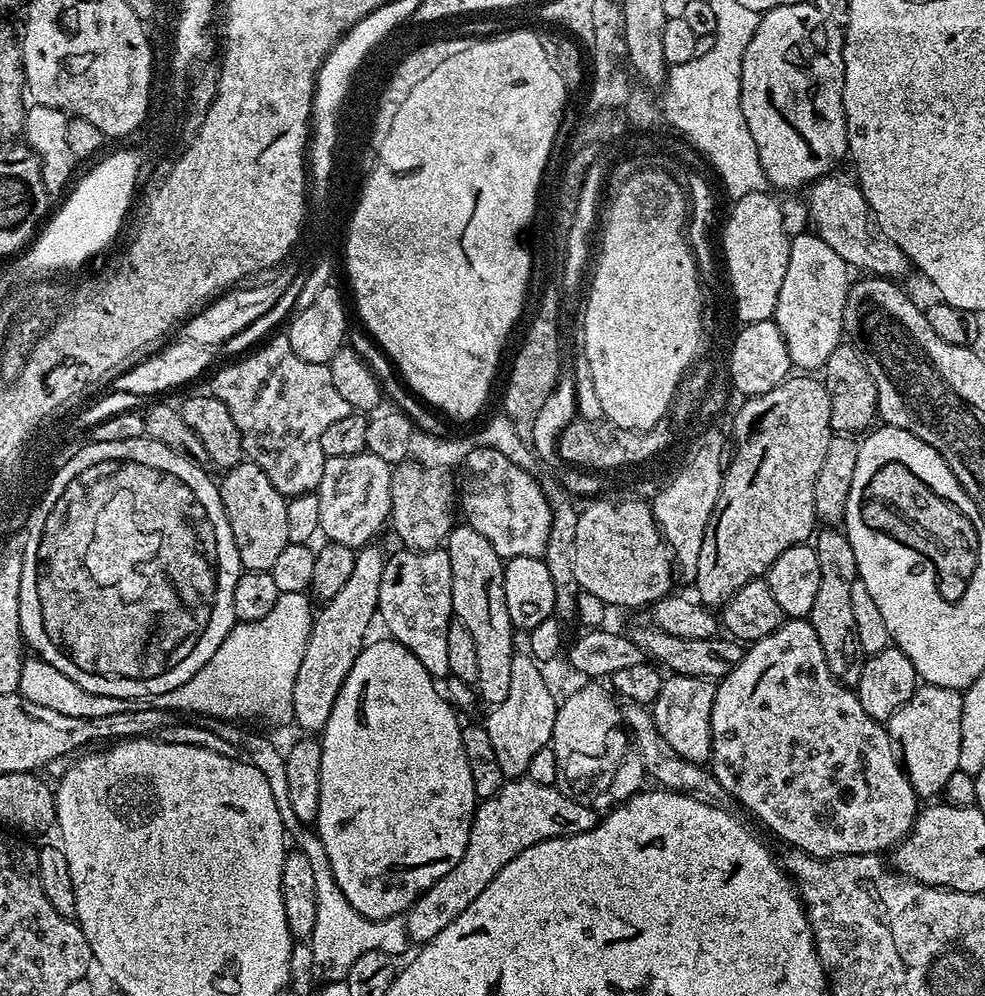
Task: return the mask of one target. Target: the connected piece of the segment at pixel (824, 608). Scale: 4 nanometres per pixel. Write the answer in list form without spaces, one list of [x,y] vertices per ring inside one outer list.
[[[835,527],[823,529],[820,537],[814,540],[814,547],[818,554],[820,577],[818,578],[818,595],[814,598],[814,606],[807,619],[814,626],[814,634],[822,642],[822,650],[828,659],[830,670],[836,677],[844,678],[848,671],[855,669],[858,664],[860,644],[856,641],[856,627],[854,626],[854,610],[850,606],[850,589],[858,579],[856,575],[856,559],[854,546],[850,546],[847,535]]]

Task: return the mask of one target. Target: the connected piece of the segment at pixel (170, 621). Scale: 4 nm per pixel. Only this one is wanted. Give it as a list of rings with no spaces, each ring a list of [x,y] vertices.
[[[141,438],[138,440],[119,440],[118,442],[98,442],[97,444],[88,442],[85,444],[85,448],[78,449],[72,457],[69,455],[65,459],[64,465],[57,470],[55,476],[49,481],[52,492],[47,489],[43,492],[47,494],[48,499],[40,497],[39,504],[36,505],[36,510],[32,514],[34,527],[32,527],[30,539],[28,539],[27,563],[25,563],[23,569],[20,592],[21,634],[27,647],[29,649],[32,647],[31,651],[35,655],[39,656],[41,660],[50,662],[50,666],[62,670],[62,674],[66,674],[66,678],[74,678],[74,682],[78,682],[78,686],[82,686],[82,690],[90,690],[90,694],[102,694],[103,696],[113,696],[123,700],[140,700],[158,694],[166,694],[170,690],[182,686],[182,682],[194,678],[194,674],[198,674],[198,670],[202,670],[202,666],[206,666],[206,662],[210,662],[210,658],[216,653],[216,646],[224,641],[226,634],[230,634],[233,624],[237,623],[234,614],[234,586],[238,582],[242,569],[238,558],[238,550],[234,546],[234,534],[230,530],[230,522],[226,518],[226,510],[222,506],[220,490],[217,481],[211,480],[208,474],[202,474],[202,469],[194,466],[192,460],[188,460],[182,454],[170,450],[170,446],[162,446],[162,442],[157,440]]]

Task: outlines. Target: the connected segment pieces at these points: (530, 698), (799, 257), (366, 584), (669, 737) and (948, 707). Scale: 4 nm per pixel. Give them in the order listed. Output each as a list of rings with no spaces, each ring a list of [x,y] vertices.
[[[517,652],[511,658],[509,693],[505,701],[495,705],[489,711],[491,713],[488,718],[484,720],[490,742],[493,745],[494,754],[497,755],[499,766],[502,769],[505,779],[508,780],[523,777],[527,773],[528,764],[534,754],[551,743],[558,700],[555,700],[552,696],[548,682],[540,668],[541,665],[529,653]]]
[[[815,231],[801,232],[799,236],[791,237],[791,242],[790,266],[786,266],[786,279],[782,281],[782,290],[778,294],[774,319],[782,330],[782,338],[786,342],[793,365],[800,370],[820,370],[830,358],[830,354],[834,354],[846,332],[844,311],[850,287],[850,266],[845,260],[838,258],[838,254],[834,254],[834,250],[830,250],[830,246],[826,246],[824,239],[816,235]]]
[[[376,542],[366,544],[356,552],[350,579],[342,585],[338,594],[334,594],[334,598],[323,605],[321,612],[319,609],[315,613],[310,638],[306,642],[306,654],[302,654],[298,674],[294,677],[291,719],[296,720],[297,726],[304,731],[301,733],[323,733],[330,710],[334,710],[334,698],[338,698],[338,690],[342,690],[342,682],[346,682],[346,674],[350,674],[350,666],[354,666],[354,658],[358,658],[369,639],[368,627],[378,616],[378,589],[382,586],[386,559],[386,552],[378,545]]]
[[[669,675],[650,711],[658,734],[670,744],[670,750],[684,760],[707,765],[712,754],[710,714],[714,706],[716,684],[705,676]]]
[[[921,683],[917,687],[915,694],[886,721],[888,735],[891,736],[893,745],[898,749],[898,759],[904,769],[904,773],[908,776],[910,786],[916,791],[917,797],[939,797],[944,791],[950,774],[960,771],[958,753],[962,746],[963,705],[964,697],[957,689]]]

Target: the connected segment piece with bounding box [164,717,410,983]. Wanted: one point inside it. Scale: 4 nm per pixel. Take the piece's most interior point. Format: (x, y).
(340, 936)

